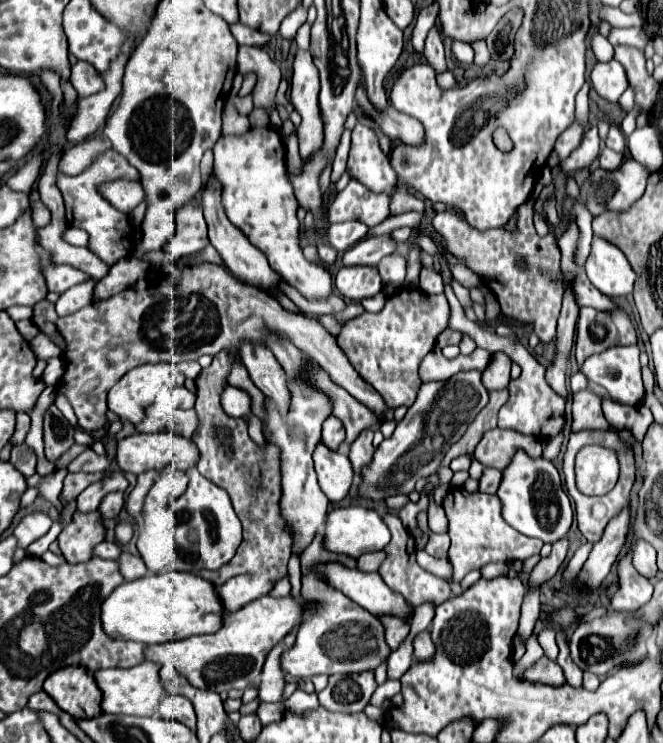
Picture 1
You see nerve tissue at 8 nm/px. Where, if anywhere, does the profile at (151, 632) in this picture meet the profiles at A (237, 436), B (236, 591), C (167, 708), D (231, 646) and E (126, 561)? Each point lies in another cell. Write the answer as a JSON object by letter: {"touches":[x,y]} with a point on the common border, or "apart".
{"A":{"touches":[204,578]},"B":{"touches":[220,599]},"C":"apart","D":{"touches":[190,636]},"E":{"touches":[137,578]}}

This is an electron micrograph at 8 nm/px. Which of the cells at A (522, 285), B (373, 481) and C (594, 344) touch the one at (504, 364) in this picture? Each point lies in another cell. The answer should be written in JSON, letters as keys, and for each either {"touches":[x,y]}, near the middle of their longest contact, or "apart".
{"A":"apart","B":{"touches":[483,383]},"C":"apart"}

